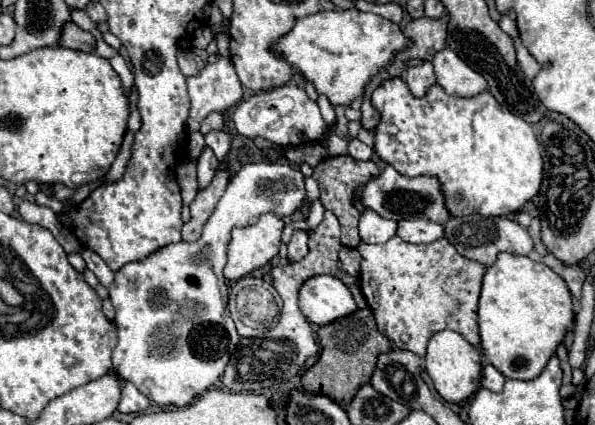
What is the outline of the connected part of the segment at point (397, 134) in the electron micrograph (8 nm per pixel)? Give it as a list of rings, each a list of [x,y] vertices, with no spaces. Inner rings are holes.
[[[392,78],[374,90],[372,104],[382,114],[374,134],[376,154],[406,176],[438,176],[446,194],[446,206],[452,216],[508,216],[518,212],[538,194],[542,184],[542,154],[538,150],[538,140],[532,132],[532,126],[504,110],[488,90],[474,98],[446,98],[446,92],[434,84],[424,98],[414,98],[400,78]]]

